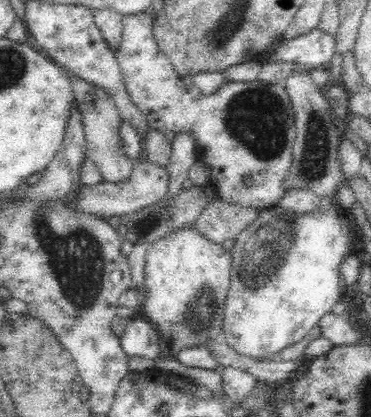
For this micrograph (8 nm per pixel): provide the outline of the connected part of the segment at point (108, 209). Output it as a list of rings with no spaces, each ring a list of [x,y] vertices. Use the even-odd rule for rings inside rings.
[[[144,161],[135,163],[132,174],[123,181],[98,182],[96,186],[81,184],[80,192],[72,199],[78,203],[78,207],[82,211],[107,220],[111,216],[128,215],[158,202],[161,198],[166,197],[168,186],[170,186],[170,175],[168,175],[167,167],[154,164],[152,161]]]

